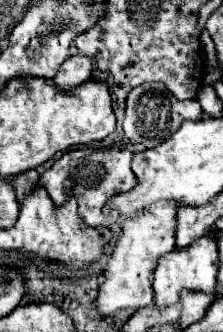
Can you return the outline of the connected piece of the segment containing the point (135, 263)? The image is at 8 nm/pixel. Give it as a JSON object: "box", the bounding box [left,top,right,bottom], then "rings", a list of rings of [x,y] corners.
{"box":[95,204,177,316],"rings":[[[157,204],[153,212],[145,216],[137,216],[137,220],[129,220],[121,230],[121,238],[115,244],[113,256],[105,270],[105,282],[99,286],[95,298],[95,310],[101,316],[113,316],[125,308],[145,308],[153,302],[153,272],[161,256],[173,250],[173,216],[177,208],[173,204]]]}

